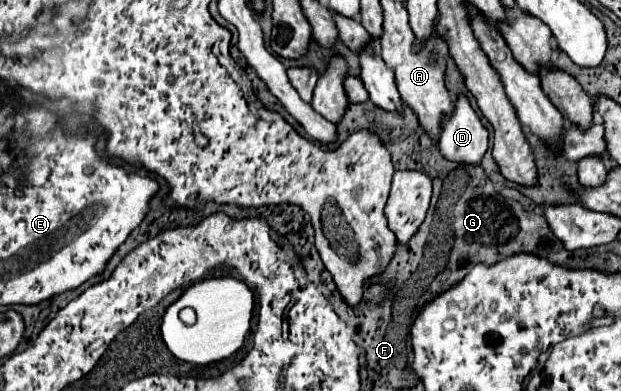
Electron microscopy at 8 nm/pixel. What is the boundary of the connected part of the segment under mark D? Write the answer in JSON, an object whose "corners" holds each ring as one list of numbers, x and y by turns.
{"corners":[[458,96,452,116,444,116,438,148,444,158,456,164,478,166,482,162,488,150,488,130,466,96]]}

